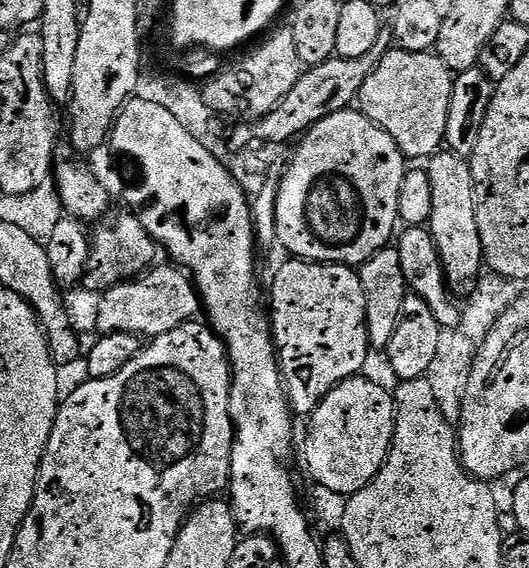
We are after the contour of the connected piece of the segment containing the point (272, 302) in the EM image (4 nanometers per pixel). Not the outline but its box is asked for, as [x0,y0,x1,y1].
[268,257,368,417]

